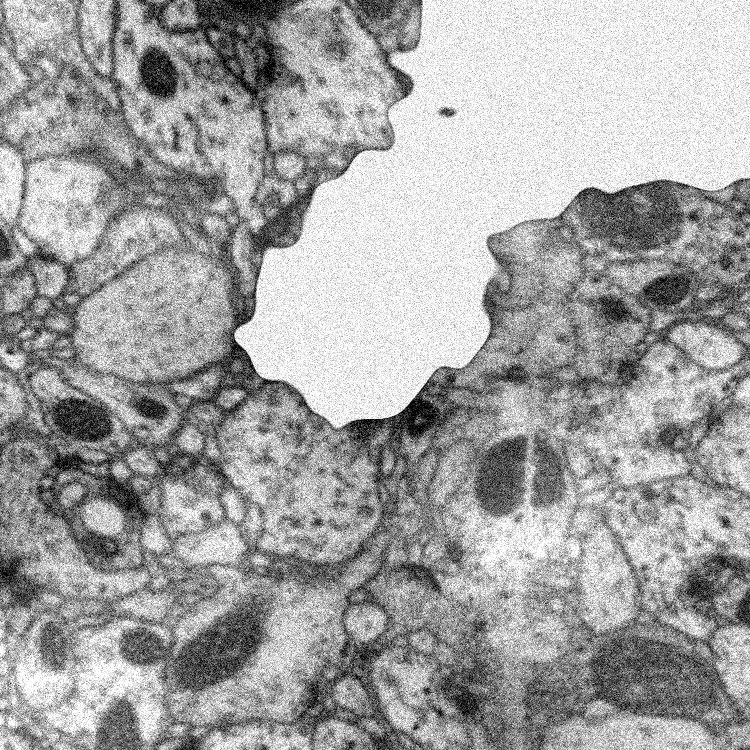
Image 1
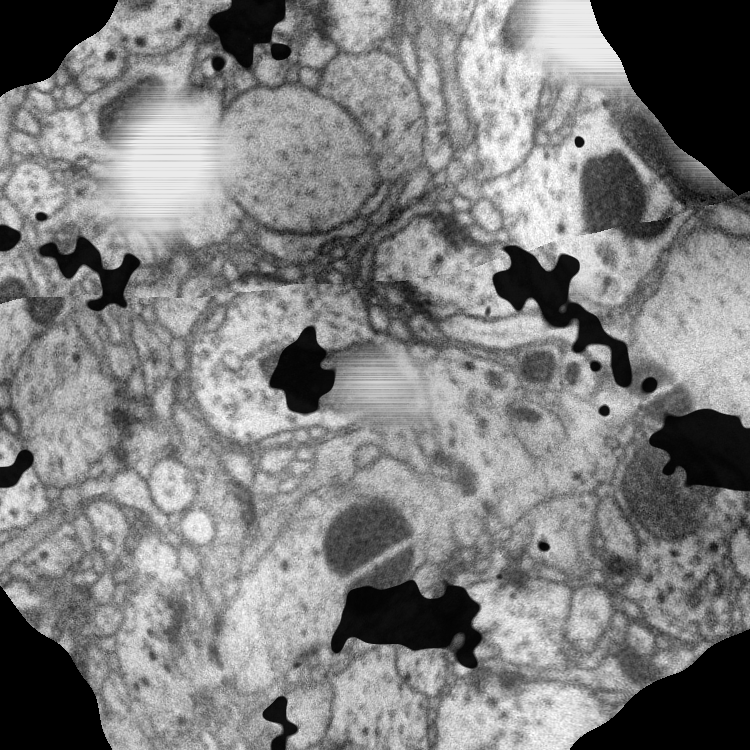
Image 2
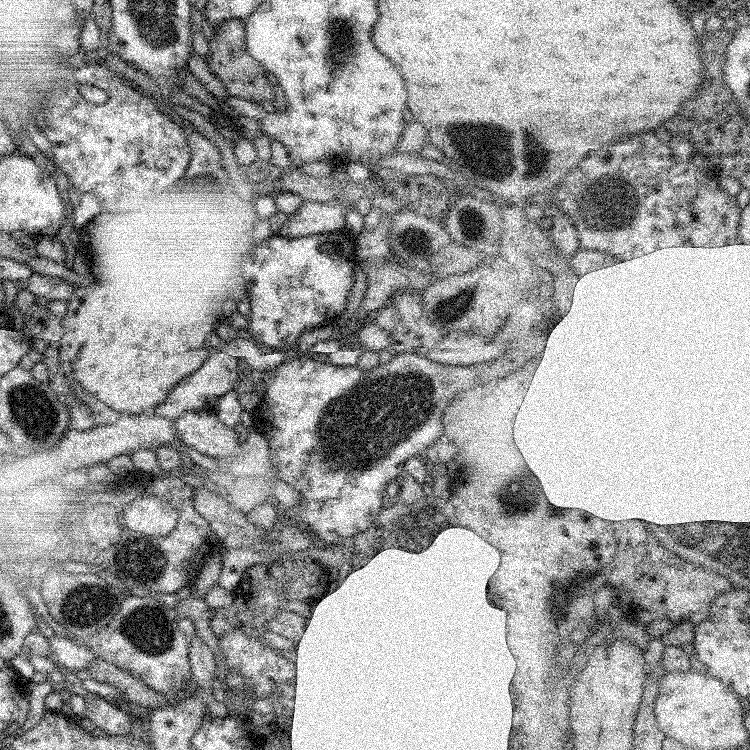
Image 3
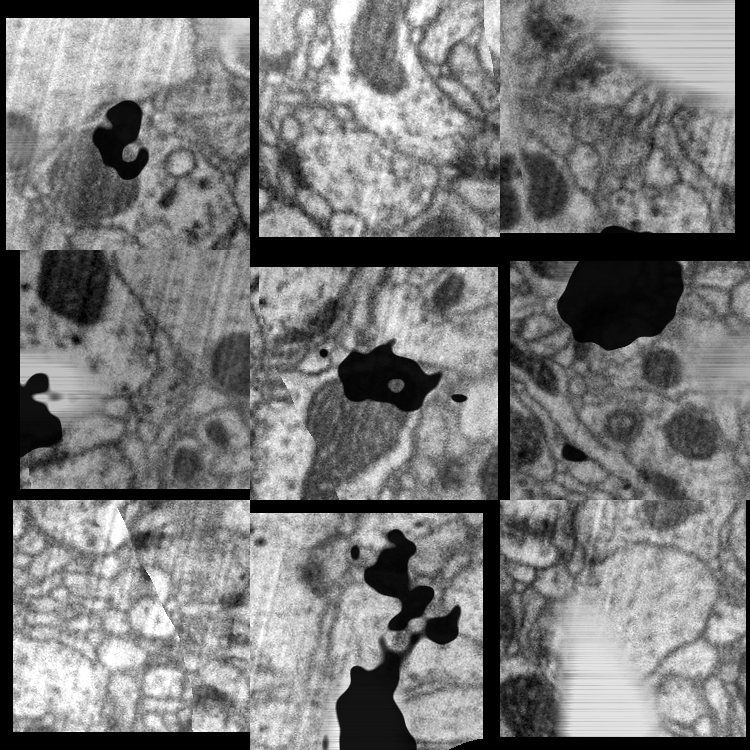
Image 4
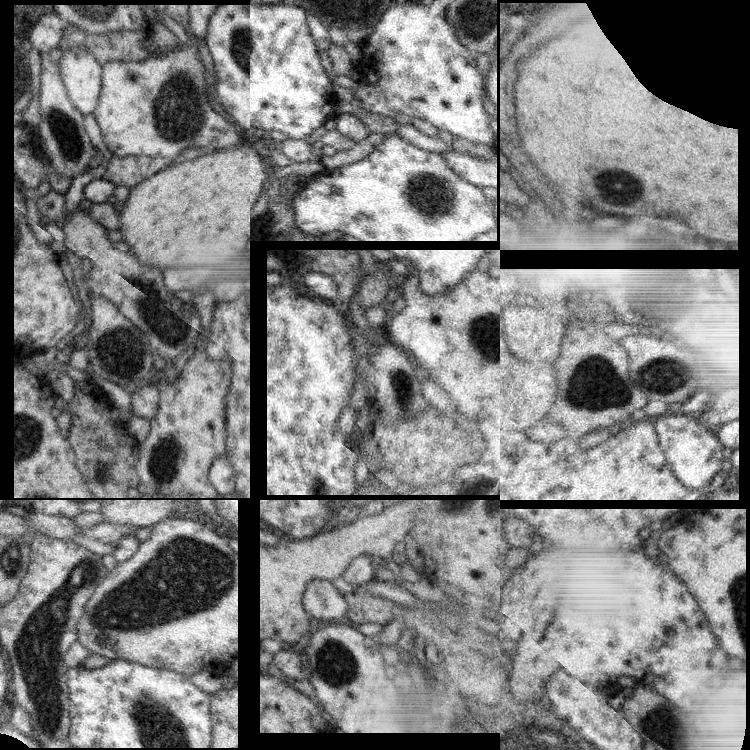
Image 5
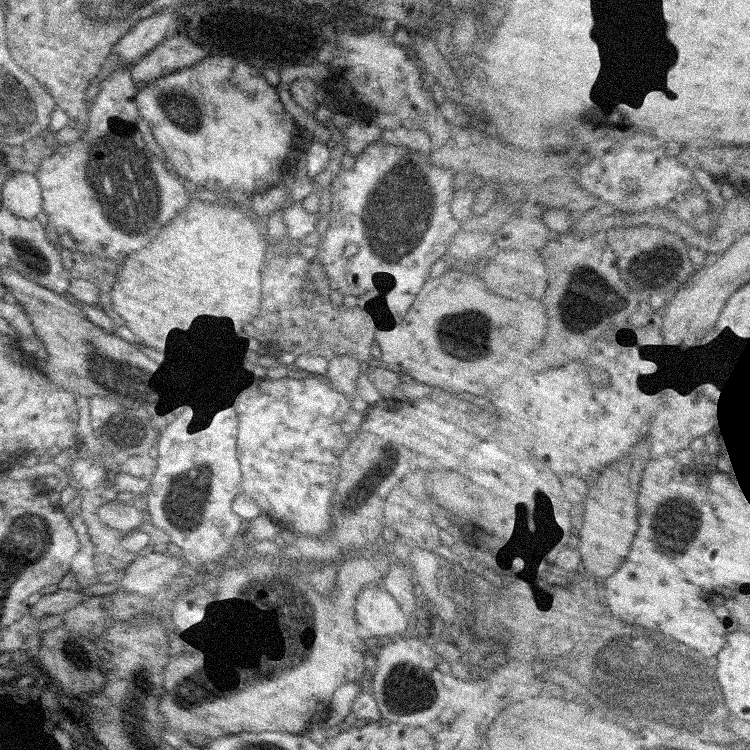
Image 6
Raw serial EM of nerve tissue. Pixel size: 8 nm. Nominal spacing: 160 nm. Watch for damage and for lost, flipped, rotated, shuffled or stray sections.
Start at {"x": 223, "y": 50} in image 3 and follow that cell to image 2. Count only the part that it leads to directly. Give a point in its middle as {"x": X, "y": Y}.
{"x": 567, "y": 96}

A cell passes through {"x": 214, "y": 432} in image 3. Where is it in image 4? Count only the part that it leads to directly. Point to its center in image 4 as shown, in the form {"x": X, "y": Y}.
{"x": 678, "y": 699}

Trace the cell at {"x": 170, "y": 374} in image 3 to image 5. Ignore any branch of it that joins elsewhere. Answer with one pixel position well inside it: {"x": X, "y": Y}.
{"x": 197, "y": 214}

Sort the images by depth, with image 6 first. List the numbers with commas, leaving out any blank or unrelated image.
6, 5, 1, 2, 4, 3

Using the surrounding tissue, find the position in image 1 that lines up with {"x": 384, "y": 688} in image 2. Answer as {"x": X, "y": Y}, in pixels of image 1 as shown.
{"x": 645, "y": 517}

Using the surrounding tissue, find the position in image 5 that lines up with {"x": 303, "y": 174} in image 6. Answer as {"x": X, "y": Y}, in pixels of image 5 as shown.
{"x": 338, "y": 129}

